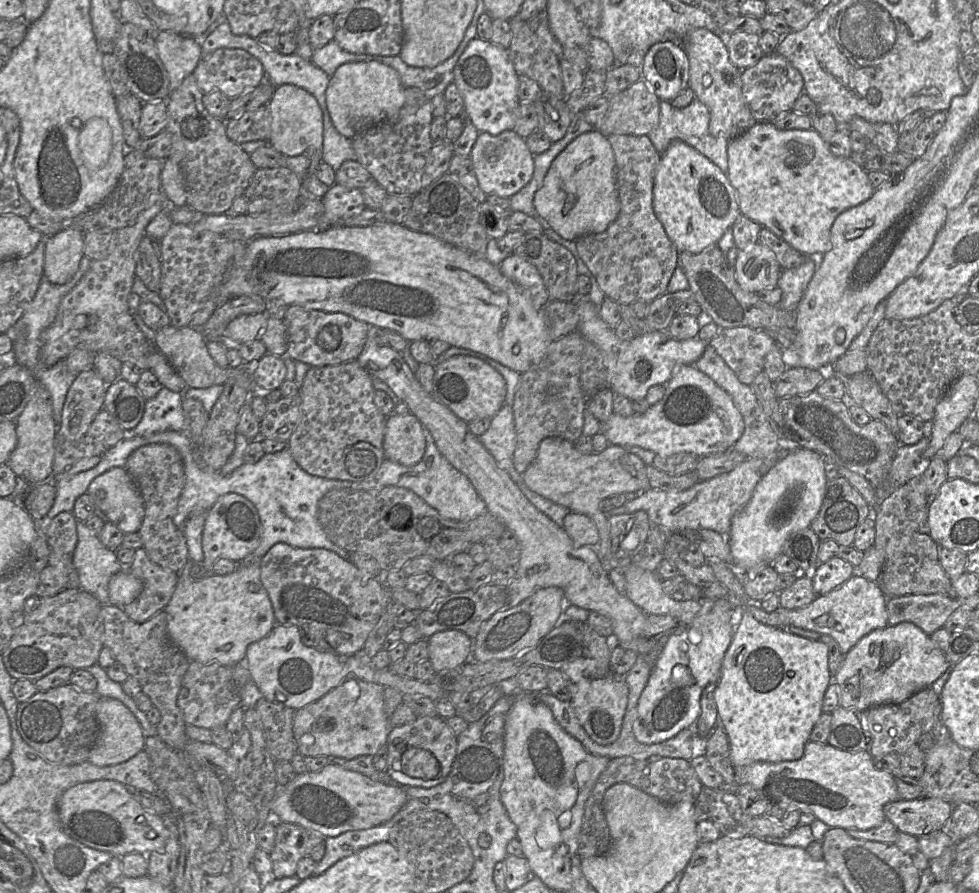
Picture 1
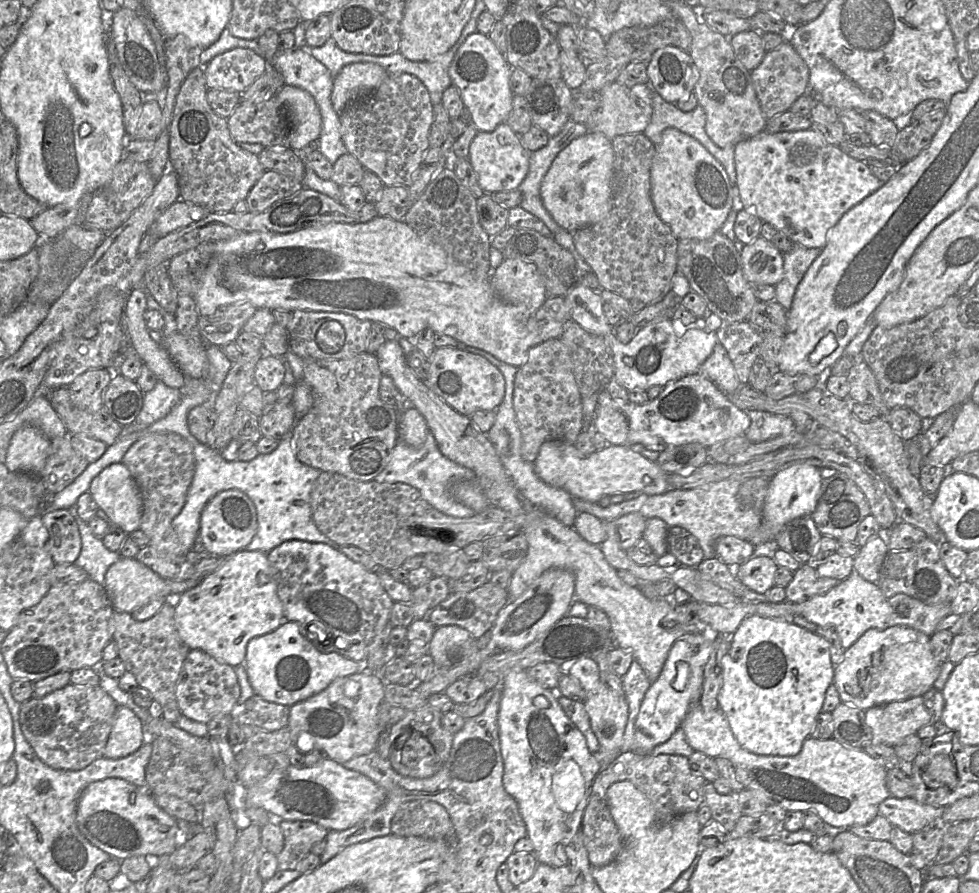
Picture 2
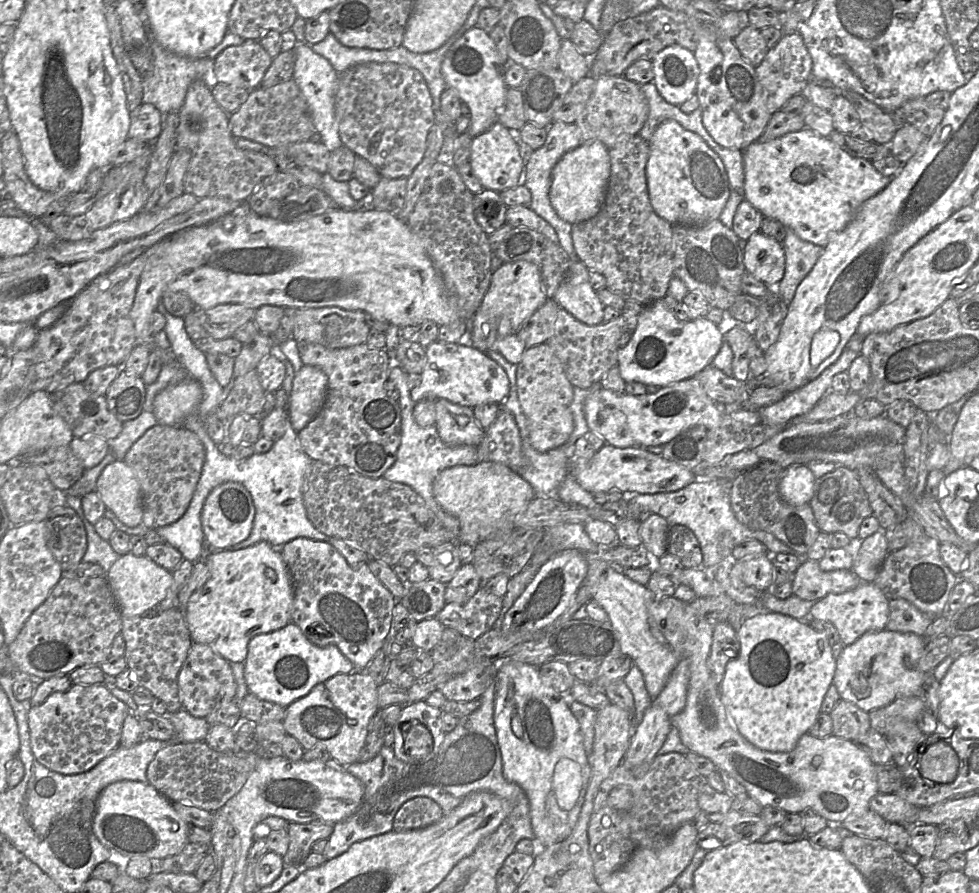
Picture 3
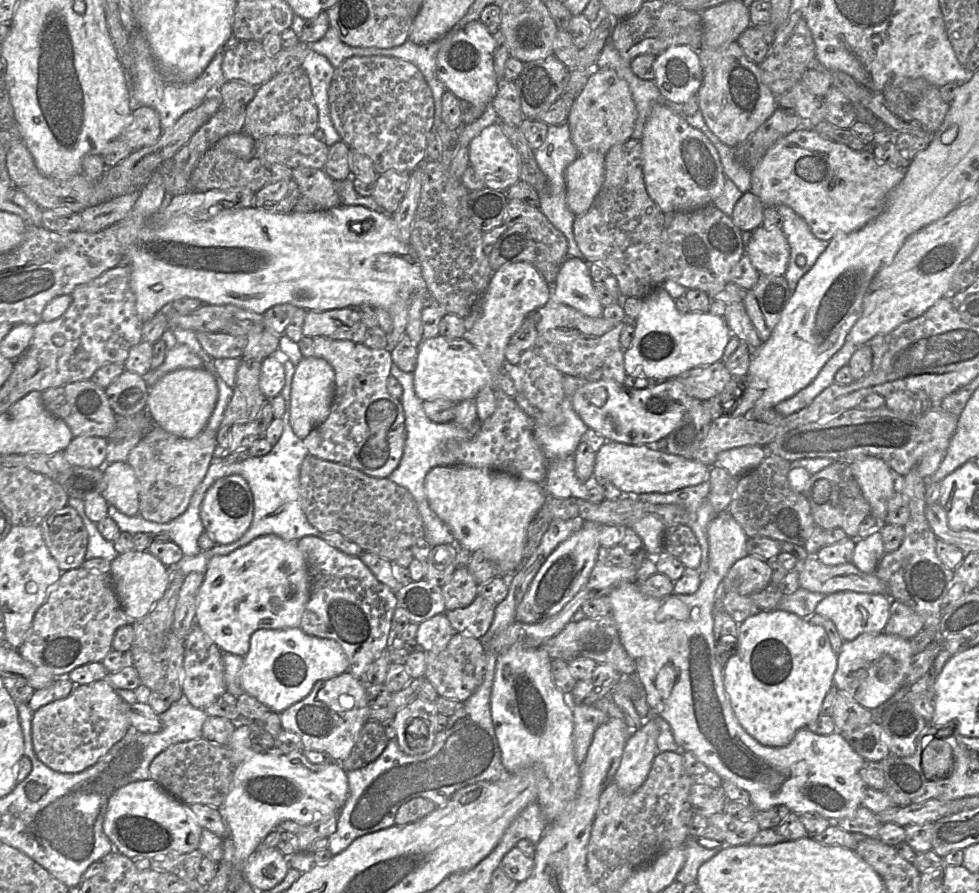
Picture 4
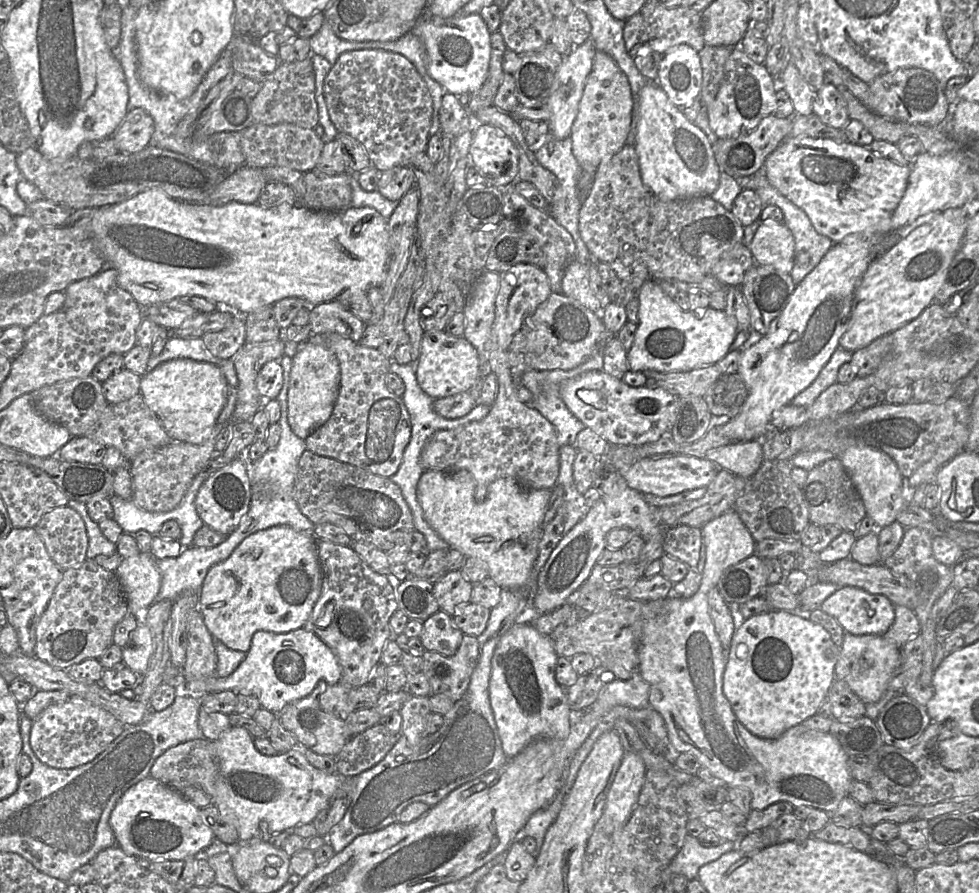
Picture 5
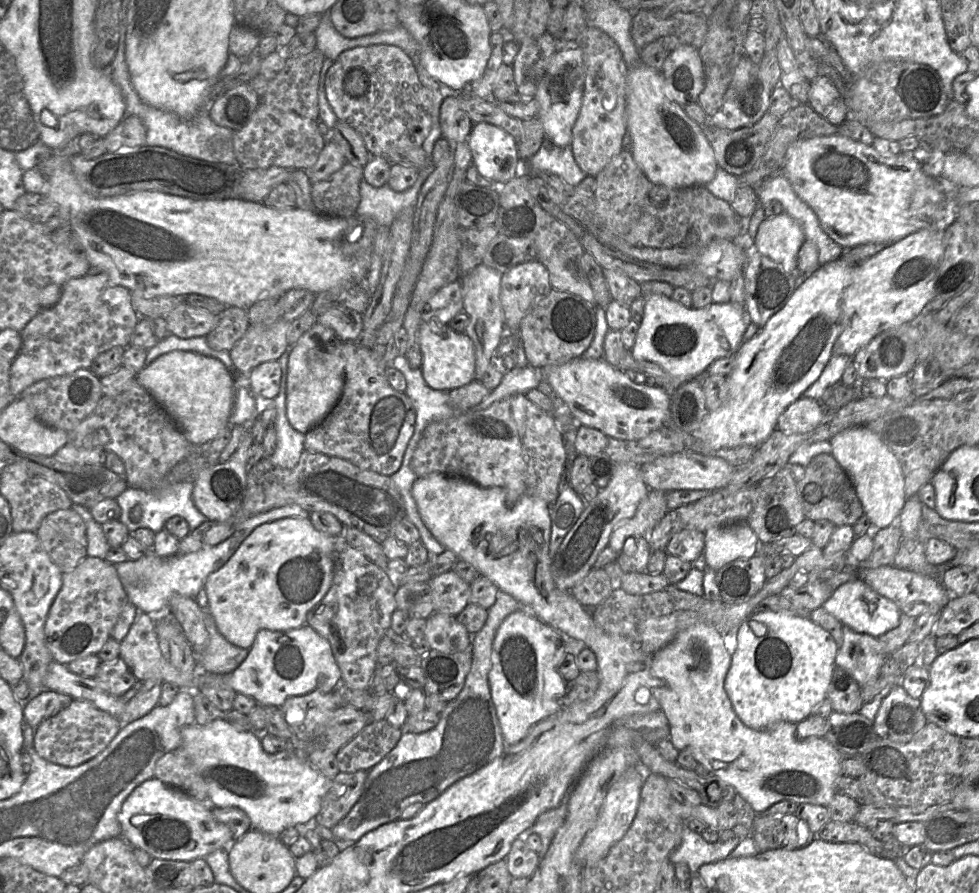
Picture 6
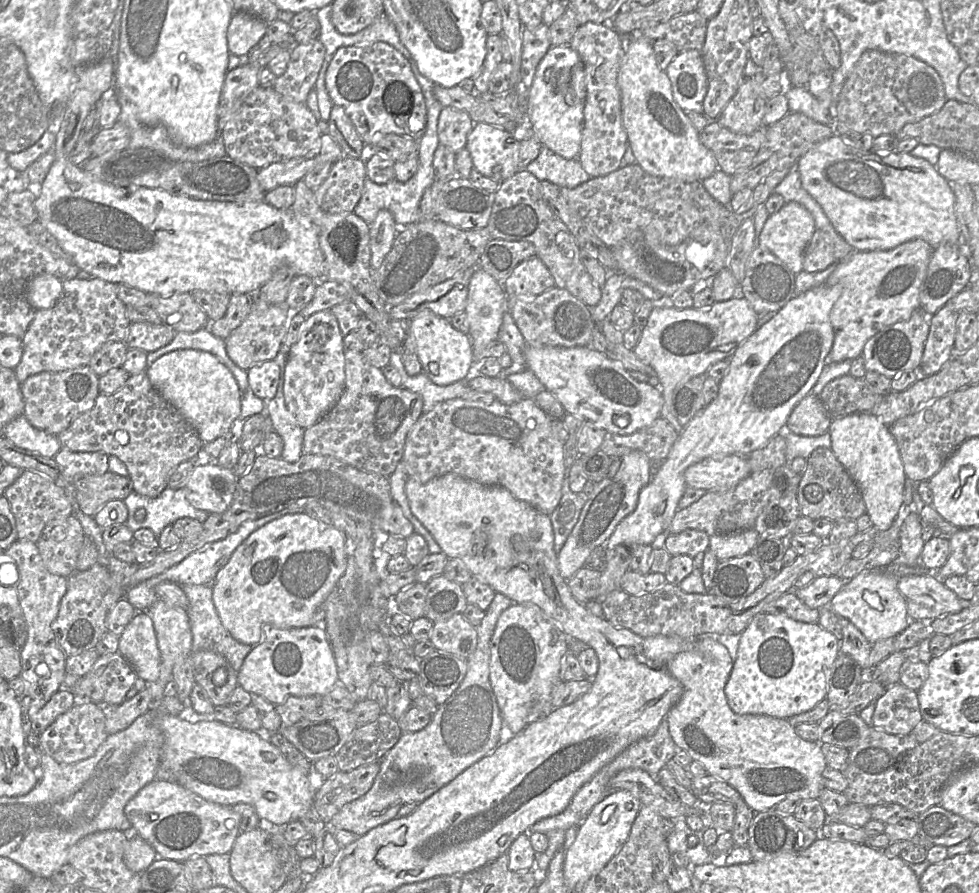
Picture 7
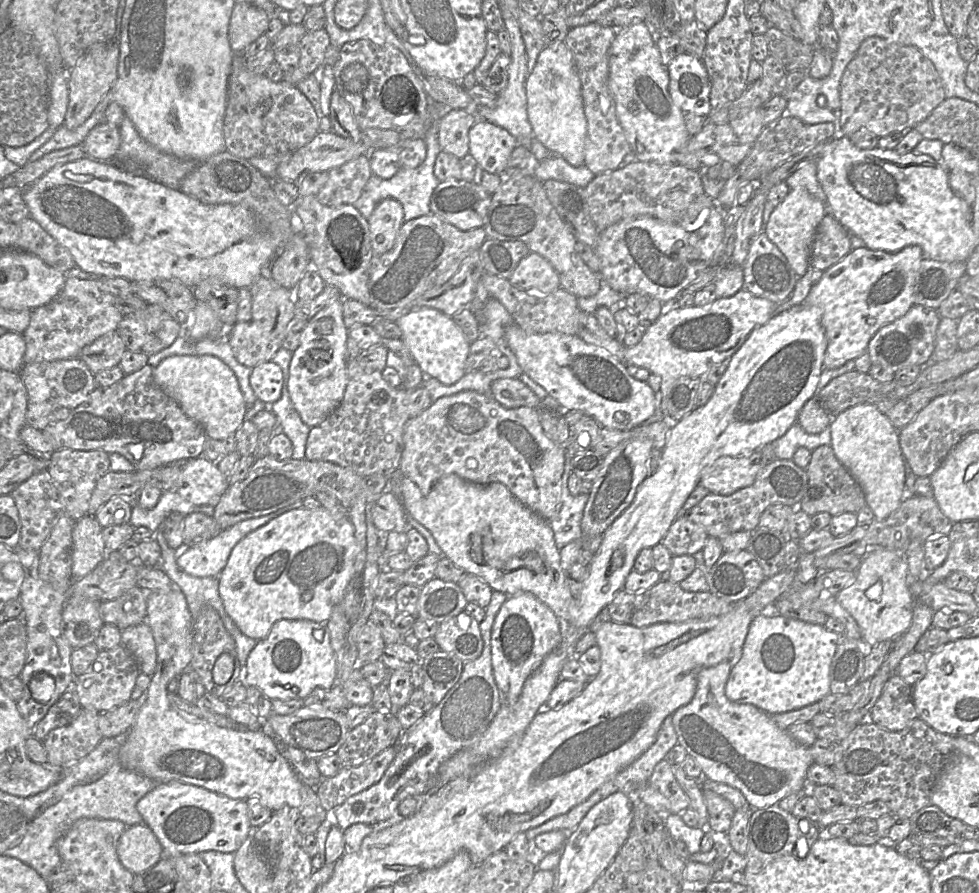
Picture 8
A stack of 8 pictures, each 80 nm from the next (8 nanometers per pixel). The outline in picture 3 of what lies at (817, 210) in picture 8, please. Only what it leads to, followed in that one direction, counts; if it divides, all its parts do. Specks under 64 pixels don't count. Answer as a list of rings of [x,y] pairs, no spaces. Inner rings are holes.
[[[761,231],[754,233],[743,250],[745,270],[768,286],[780,282],[785,273],[783,244]]]

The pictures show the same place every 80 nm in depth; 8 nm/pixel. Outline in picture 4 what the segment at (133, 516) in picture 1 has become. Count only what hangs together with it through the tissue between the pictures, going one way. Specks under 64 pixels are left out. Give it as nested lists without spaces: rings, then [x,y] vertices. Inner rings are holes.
[[[113,462],[103,471],[105,489],[102,496],[108,504],[127,516],[139,514],[138,482],[127,462]]]

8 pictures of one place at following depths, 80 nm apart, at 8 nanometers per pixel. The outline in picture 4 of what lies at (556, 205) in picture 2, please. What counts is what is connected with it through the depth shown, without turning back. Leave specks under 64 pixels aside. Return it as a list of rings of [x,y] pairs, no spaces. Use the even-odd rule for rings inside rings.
[[[587,151],[579,153],[566,168],[566,203],[577,216],[593,204],[605,178],[605,153]]]

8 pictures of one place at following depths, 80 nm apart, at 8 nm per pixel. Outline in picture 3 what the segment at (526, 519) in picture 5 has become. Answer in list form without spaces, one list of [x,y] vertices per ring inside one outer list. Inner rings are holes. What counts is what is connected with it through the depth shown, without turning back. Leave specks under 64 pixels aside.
[[[498,462],[457,465],[442,470],[433,482],[437,503],[459,521],[458,543],[475,547],[480,541],[479,527],[524,512],[535,498],[532,486],[517,472]]]

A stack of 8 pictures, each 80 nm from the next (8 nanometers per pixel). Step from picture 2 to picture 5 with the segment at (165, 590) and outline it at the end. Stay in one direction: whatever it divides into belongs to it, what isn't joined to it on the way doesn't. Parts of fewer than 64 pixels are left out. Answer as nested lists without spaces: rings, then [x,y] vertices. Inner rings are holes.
[[[151,553],[123,558],[115,571],[124,592],[128,612],[143,623],[143,614],[155,602],[161,587],[161,573]]]

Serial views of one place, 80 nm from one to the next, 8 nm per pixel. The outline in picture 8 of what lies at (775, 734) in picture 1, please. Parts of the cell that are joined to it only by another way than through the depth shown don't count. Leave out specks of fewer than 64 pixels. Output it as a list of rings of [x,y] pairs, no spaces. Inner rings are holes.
[[[760,613],[749,626],[741,659],[731,668],[725,695],[732,702],[753,705],[769,715],[819,702],[830,693],[830,666],[840,641],[841,636],[824,625]]]

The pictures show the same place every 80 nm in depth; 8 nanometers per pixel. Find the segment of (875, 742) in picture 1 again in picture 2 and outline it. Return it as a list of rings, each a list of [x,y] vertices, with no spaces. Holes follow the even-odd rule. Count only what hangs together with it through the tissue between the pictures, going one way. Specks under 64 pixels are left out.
[[[917,696],[869,708],[865,710],[865,721],[872,732],[871,743],[894,747],[930,724],[931,714],[923,696]]]

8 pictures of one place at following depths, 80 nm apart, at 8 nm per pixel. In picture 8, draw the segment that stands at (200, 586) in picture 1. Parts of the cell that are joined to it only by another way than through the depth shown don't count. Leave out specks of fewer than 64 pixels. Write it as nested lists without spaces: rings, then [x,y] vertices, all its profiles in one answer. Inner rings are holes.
[[[322,506],[316,509],[293,509],[250,532],[234,546],[225,567],[218,576],[219,595],[226,613],[233,620],[239,630],[244,635],[259,641],[268,636],[273,624],[279,620],[311,620],[319,623],[321,621],[328,621],[333,607],[342,601],[346,588],[353,577],[356,556],[357,541],[355,538],[355,530],[353,523],[348,517],[334,519],[333,516]]]

